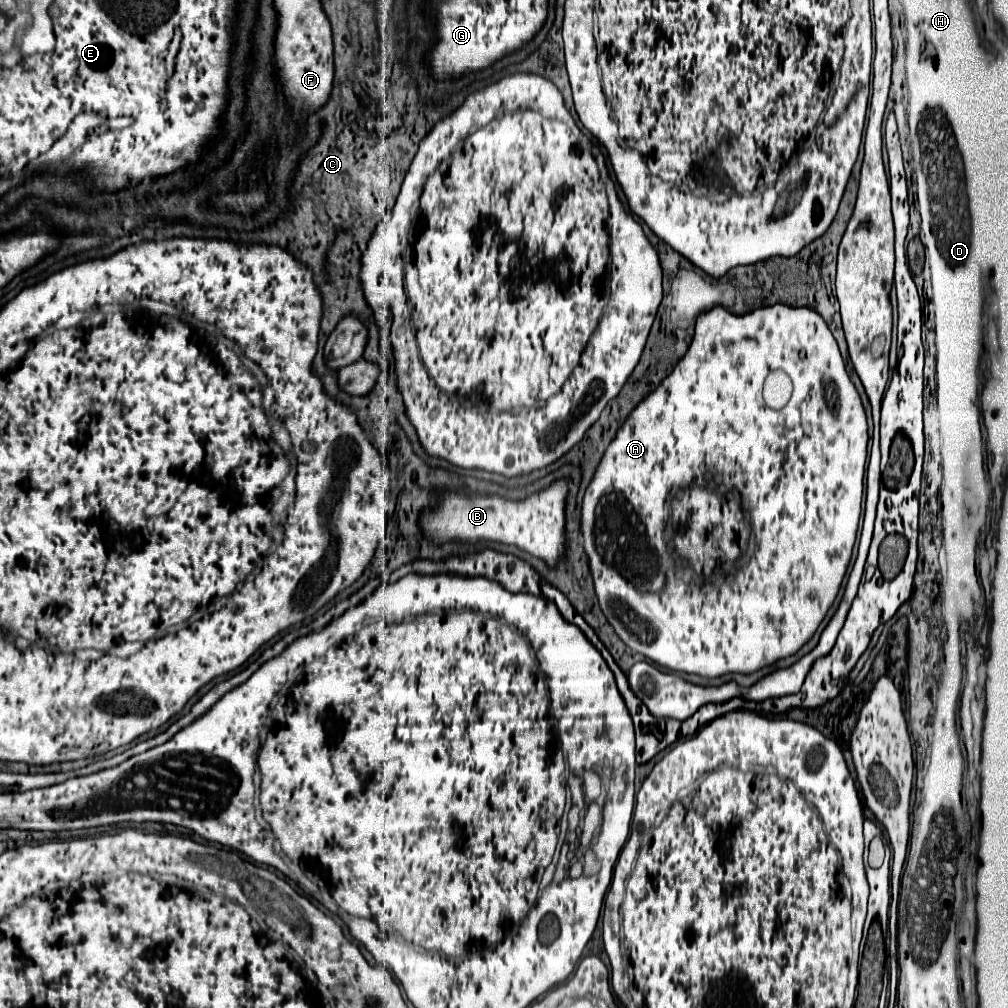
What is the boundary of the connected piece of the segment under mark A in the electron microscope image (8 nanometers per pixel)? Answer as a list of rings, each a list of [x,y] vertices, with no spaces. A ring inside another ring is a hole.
[[[780,304],[778,308],[774,306],[774,310],[768,310],[768,308],[764,308],[762,310],[762,328],[766,328],[766,330],[760,330],[760,334],[750,334],[750,336],[754,336],[754,338],[724,338],[724,334],[714,334],[714,308],[712,310],[708,310],[708,314],[700,314],[700,318],[696,320],[696,328],[694,328],[694,338],[692,338],[692,342],[690,342],[690,348],[688,348],[688,352],[684,354],[684,358],[674,366],[674,370],[658,384],[658,388],[656,390],[652,390],[630,414],[628,414],[628,418],[624,420],[624,424],[618,428],[618,432],[616,432],[616,436],[614,436],[614,440],[608,444],[608,448],[606,448],[606,452],[604,452],[604,456],[602,456],[602,460],[600,460],[600,464],[598,464],[598,468],[596,468],[596,472],[594,472],[594,478],[592,478],[592,482],[590,482],[590,486],[586,488],[586,492],[584,492],[584,498],[582,498],[582,516],[580,516],[580,534],[582,534],[582,546],[584,546],[584,552],[586,552],[586,556],[588,556],[588,566],[590,566],[590,574],[592,574],[592,582],[594,582],[594,592],[596,592],[596,598],[598,598],[598,604],[600,604],[600,610],[604,612],[604,616],[606,616],[606,620],[610,622],[610,626],[614,628],[614,632],[618,634],[618,638],[628,646],[628,648],[632,648],[634,652],[640,652],[640,654],[644,654],[646,658],[650,658],[652,662],[656,662],[658,666],[664,666],[664,668],[668,668],[668,670],[672,670],[672,672],[684,672],[684,674],[698,674],[698,676],[702,676],[702,678],[718,678],[718,676],[724,676],[724,674],[752,674],[752,672],[758,672],[760,668],[764,668],[764,666],[772,666],[774,662],[778,662],[780,658],[786,658],[786,656],[794,656],[812,636],[814,636],[814,632],[818,630],[818,626],[822,624],[822,620],[824,620],[824,616],[826,616],[826,612],[830,610],[830,606],[834,604],[834,600],[836,600],[836,596],[838,596],[838,590],[840,590],[840,584],[842,584],[842,580],[844,580],[844,574],[846,574],[846,568],[848,568],[848,564],[850,564],[850,558],[852,558],[852,548],[854,548],[854,542],[856,542],[856,532],[858,532],[858,520],[860,520],[860,512],[862,512],[862,492],[864,492],[864,470],[866,470],[866,461],[867,461],[867,453],[868,453],[868,422],[866,422],[866,414],[864,414],[864,408],[862,408],[862,402],[860,402],[860,396],[858,396],[858,392],[856,392],[856,388],[854,388],[854,384],[852,384],[852,380],[848,378],[848,374],[846,374],[846,368],[844,368],[844,360],[842,360],[842,356],[840,356],[840,350],[838,350],[838,344],[836,344],[836,340],[834,340],[834,336],[832,336],[832,332],[830,332],[830,328],[828,328],[828,324],[824,322],[824,318],[816,312],[816,310],[812,310],[812,308],[806,308],[806,306],[802,306],[802,308],[792,308],[792,306],[784,306],[784,304]],[[770,368],[780,368],[780,370],[784,370],[784,372],[788,372],[788,376],[792,378],[792,382],[794,382],[794,392],[792,392],[792,398],[790,398],[790,402],[784,406],[784,410],[770,410],[766,404],[764,404],[764,399],[762,396],[764,378],[766,378],[766,374],[770,372]],[[730,490],[734,490],[734,492],[738,492],[740,494],[740,498],[742,498],[742,504],[738,504],[736,502],[736,506],[732,506],[730,504],[730,500],[726,498],[726,492],[730,492]],[[720,498],[726,498],[726,506],[720,506]],[[670,514],[676,514],[676,520],[682,524],[682,528],[684,528],[684,534],[680,535],[678,532],[676,534],[672,534],[672,528],[680,528],[680,526],[676,526],[676,520],[672,518],[672,522],[670,522],[670,526],[668,526],[668,544],[666,544],[666,540],[664,540],[664,526],[666,526],[666,520],[668,520],[668,516]],[[676,562],[682,566],[682,568],[692,568],[692,570],[696,570],[696,582],[698,584],[702,584],[702,586],[688,586],[684,580],[678,580],[676,578]]]

